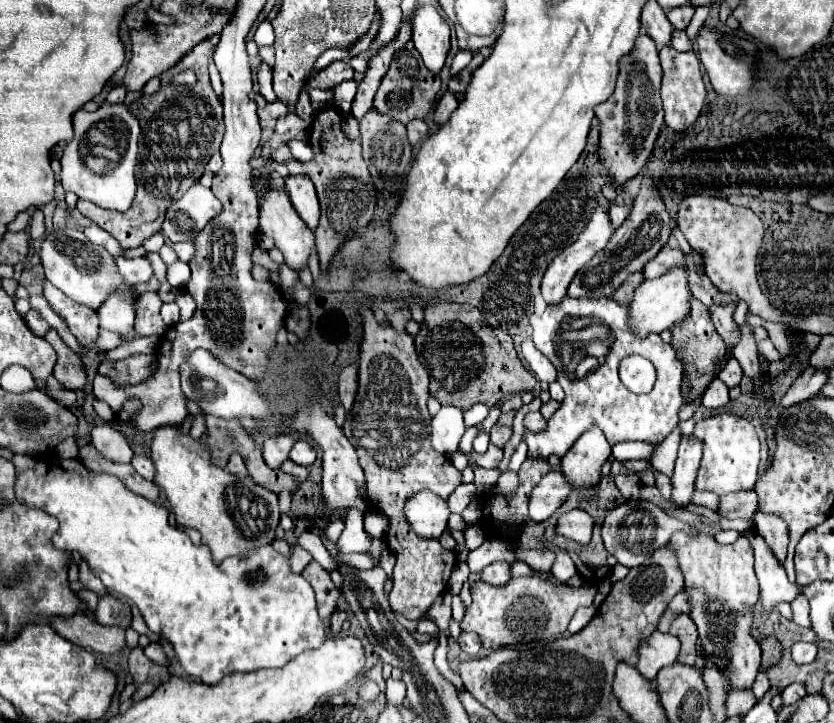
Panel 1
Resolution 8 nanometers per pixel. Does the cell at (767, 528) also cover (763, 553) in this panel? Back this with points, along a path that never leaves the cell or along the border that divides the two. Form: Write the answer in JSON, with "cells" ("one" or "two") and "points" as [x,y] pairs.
{"cells":"two","points":[[754,530],[766,540],[774,551],[776,558],[783,563]]}

